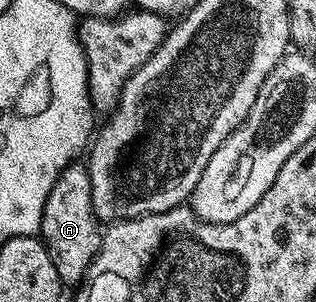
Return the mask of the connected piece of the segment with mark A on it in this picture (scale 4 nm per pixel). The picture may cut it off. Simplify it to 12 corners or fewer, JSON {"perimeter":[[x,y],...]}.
{"perimeter":[[88,169],[54,181],[38,232],[61,284],[100,252]]}

